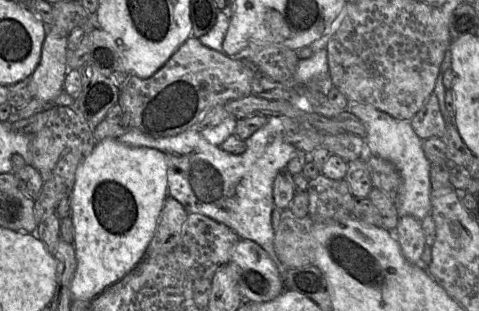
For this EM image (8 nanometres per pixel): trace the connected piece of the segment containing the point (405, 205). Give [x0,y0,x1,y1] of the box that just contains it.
[347,102,431,221]

